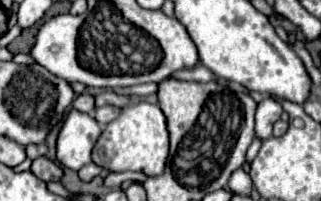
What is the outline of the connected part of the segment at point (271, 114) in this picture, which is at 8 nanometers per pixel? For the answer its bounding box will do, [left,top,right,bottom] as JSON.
[256,98,282,140]

